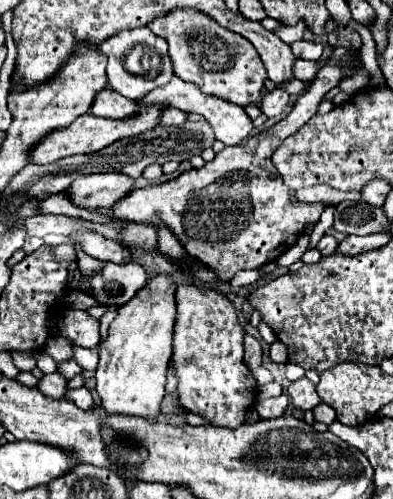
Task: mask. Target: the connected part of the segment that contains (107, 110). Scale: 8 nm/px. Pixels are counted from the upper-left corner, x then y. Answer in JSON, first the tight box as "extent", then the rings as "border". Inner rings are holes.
{"extent":[90,88,136,118],"border":[[[102,88],[96,94],[92,108],[90,108],[92,114],[102,116],[102,118],[124,118],[124,116],[132,114],[132,110],[136,110],[136,102],[128,102],[128,98],[116,94],[110,88],[108,90]]]}

